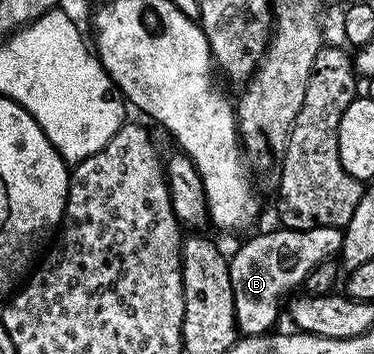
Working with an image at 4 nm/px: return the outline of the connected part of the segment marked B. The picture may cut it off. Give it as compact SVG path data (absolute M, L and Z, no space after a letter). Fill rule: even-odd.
M339 227L305 231L275 230L246 240L228 259L230 285L234 289L236 326L241 336L271 332L275 328L272 326L276 318L285 310L286 300L293 294L291 291L299 288L320 263L339 256L344 240L343 230Z

